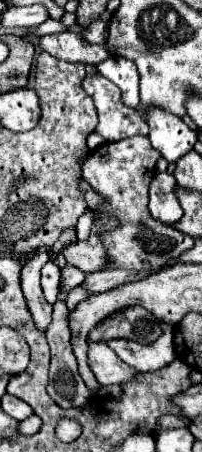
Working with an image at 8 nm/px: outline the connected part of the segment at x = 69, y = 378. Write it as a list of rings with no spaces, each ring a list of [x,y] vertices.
[[[56,299],[54,303],[54,315],[52,315],[52,323],[46,331],[46,339],[52,351],[52,363],[50,363],[50,383],[48,383],[48,395],[62,407],[62,409],[72,409],[72,407],[84,407],[88,405],[88,401],[92,399],[90,389],[84,385],[80,373],[78,373],[78,365],[76,365],[76,357],[72,353],[72,345],[70,345],[70,329],[68,329],[68,307],[64,299]]]

